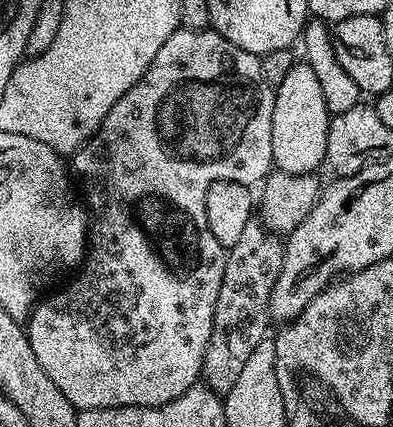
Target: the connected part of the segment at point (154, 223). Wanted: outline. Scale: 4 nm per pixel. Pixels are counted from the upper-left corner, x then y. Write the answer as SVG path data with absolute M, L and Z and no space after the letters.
M180 27L175 33L168 35L168 43L164 43L164 47L160 47L160 51L156 51L156 59L152 59L148 71L144 71L142 78L127 93L120 95L120 99L116 99L112 111L108 111L108 115L100 123L98 130L87 139L86 144L77 153L73 154L73 176L77 180L78 177L82 180L82 189L86 192L86 201L84 200L85 208L88 210L88 248L86 256L77 270L76 276L78 278L67 289L62 289L59 293L52 294L51 297L43 296L35 304L32 312L30 312L24 328L28 339L32 343L32 352L35 353L40 367L44 367L44 372L48 375L48 379L52 379L52 383L56 383L56 387L60 387L60 395L64 395L64 399L68 399L68 403L72 403L75 409L81 411L84 409L119 409L120 407L160 407L164 403L172 403L172 399L184 395L184 391L188 391L194 385L199 384L202 375L202 364L204 363L204 351L208 347L208 339L212 335L212 315L216 311L216 295L220 295L220 283L224 275L224 267L226 266L226 253L222 245L216 243L216 235L212 235L212 231L208 231L208 215L204 215L204 195L208 191L208 187L212 187L212 183L217 181L235 181L236 183L244 183L254 187L266 180L266 176L270 174L274 164L272 159L274 90L275 86L264 83L264 75L260 72L259 54L244 51L244 47L236 47L236 43L224 39L219 33L215 33L213 28L183 29Z

